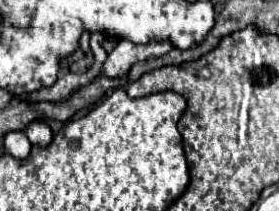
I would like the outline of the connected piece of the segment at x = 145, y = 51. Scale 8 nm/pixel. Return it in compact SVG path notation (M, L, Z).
M120 38L116 48L108 54L103 64L103 74L110 78L125 76L136 62L160 57L172 48L174 46L170 40L150 40L148 44L134 44L126 38Z

